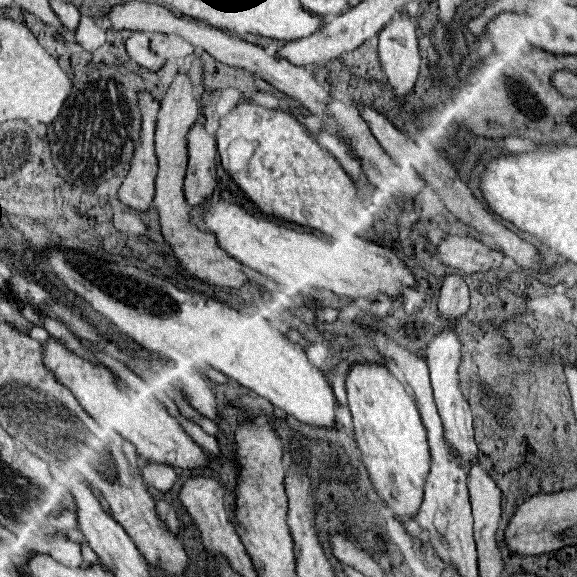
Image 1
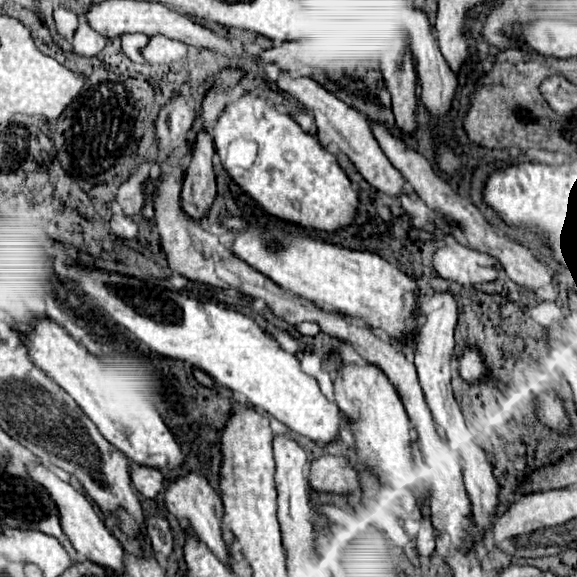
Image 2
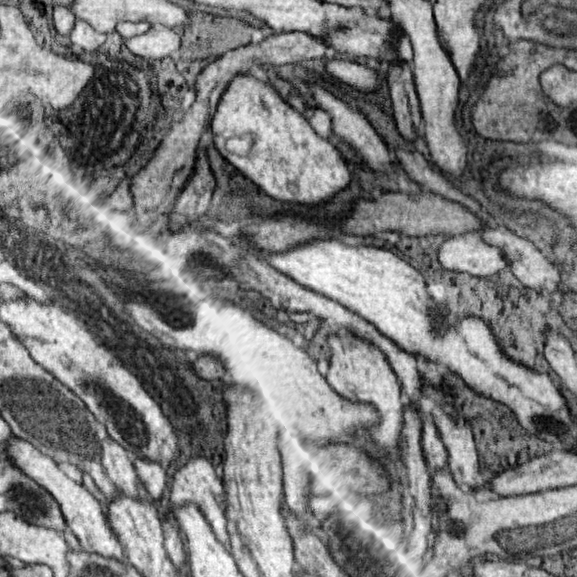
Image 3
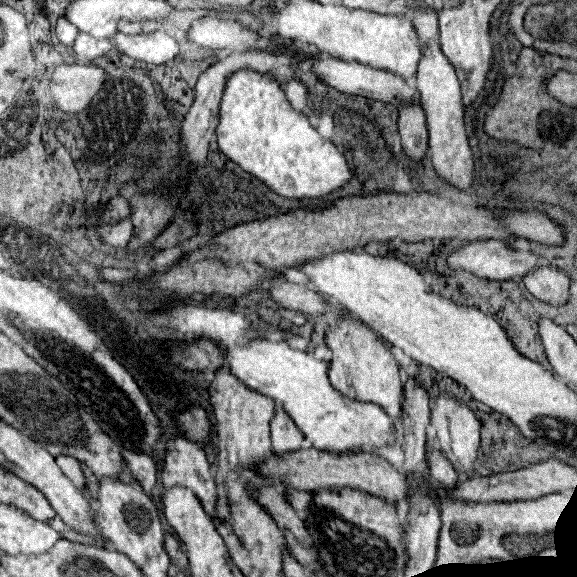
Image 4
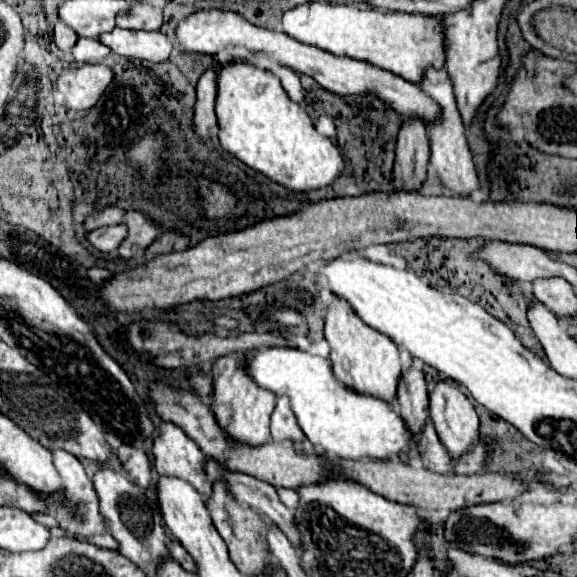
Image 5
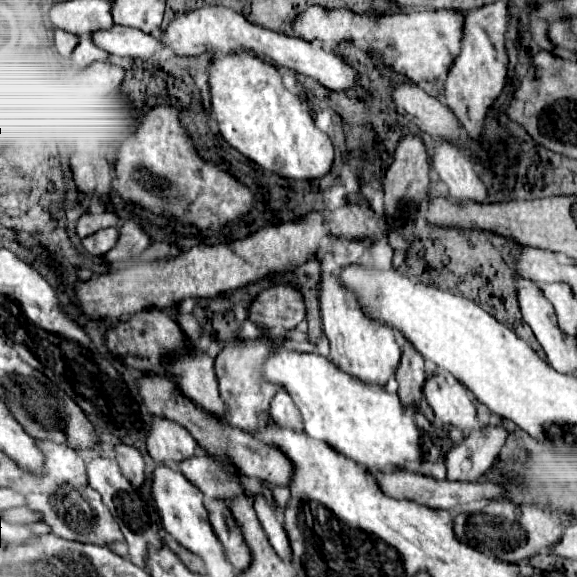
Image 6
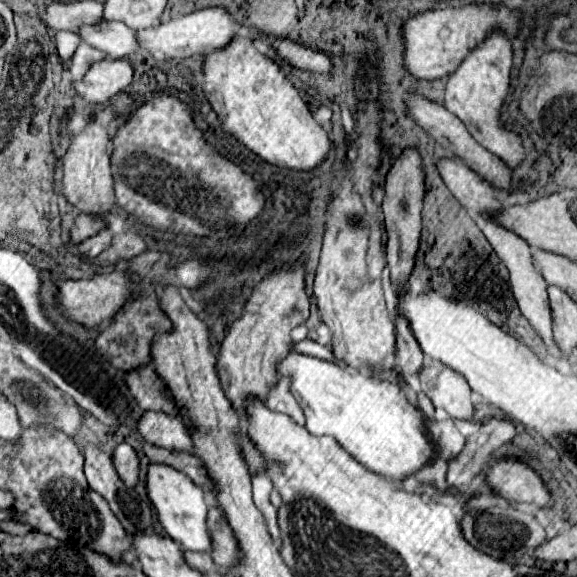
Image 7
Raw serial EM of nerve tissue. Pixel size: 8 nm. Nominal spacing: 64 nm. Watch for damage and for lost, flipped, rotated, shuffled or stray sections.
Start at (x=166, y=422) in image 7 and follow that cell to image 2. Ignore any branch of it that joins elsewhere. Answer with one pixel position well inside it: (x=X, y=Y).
(x=190, y=499)

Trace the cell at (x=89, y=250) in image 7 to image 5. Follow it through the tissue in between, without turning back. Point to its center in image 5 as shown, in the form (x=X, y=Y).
(x=109, y=239)

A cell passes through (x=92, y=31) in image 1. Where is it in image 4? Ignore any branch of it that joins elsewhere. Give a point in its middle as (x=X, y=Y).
(x=86, y=46)

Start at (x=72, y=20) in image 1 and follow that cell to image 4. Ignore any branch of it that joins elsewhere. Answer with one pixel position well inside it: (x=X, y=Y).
(x=66, y=32)

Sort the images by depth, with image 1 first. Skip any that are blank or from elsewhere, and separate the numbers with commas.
1, 2, 3, 4, 5, 6, 7

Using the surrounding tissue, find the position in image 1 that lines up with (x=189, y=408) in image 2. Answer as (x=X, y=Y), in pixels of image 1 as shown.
(x=198, y=400)

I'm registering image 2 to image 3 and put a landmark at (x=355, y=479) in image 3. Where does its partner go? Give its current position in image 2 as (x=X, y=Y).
(x=356, y=488)

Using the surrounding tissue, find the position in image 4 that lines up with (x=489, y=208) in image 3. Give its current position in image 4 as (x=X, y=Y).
(x=494, y=213)

